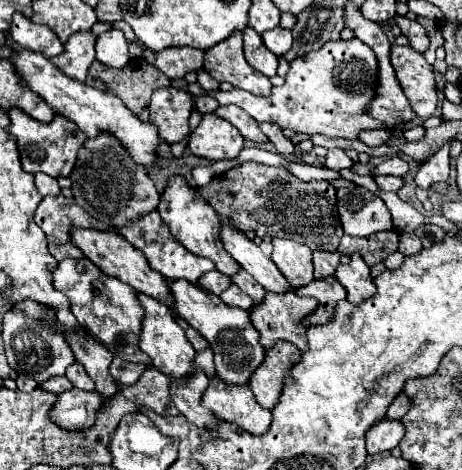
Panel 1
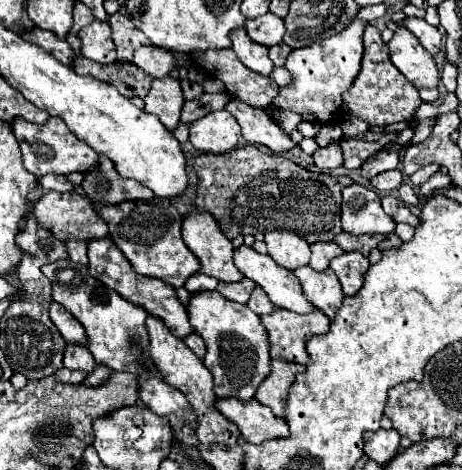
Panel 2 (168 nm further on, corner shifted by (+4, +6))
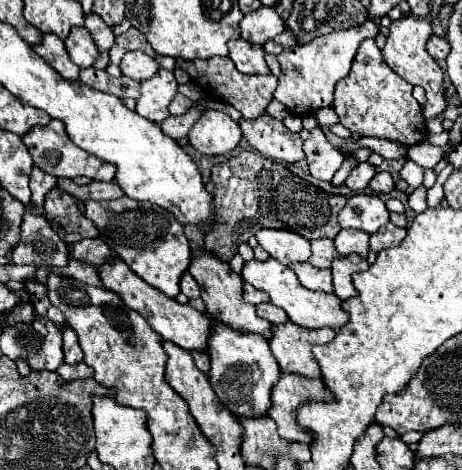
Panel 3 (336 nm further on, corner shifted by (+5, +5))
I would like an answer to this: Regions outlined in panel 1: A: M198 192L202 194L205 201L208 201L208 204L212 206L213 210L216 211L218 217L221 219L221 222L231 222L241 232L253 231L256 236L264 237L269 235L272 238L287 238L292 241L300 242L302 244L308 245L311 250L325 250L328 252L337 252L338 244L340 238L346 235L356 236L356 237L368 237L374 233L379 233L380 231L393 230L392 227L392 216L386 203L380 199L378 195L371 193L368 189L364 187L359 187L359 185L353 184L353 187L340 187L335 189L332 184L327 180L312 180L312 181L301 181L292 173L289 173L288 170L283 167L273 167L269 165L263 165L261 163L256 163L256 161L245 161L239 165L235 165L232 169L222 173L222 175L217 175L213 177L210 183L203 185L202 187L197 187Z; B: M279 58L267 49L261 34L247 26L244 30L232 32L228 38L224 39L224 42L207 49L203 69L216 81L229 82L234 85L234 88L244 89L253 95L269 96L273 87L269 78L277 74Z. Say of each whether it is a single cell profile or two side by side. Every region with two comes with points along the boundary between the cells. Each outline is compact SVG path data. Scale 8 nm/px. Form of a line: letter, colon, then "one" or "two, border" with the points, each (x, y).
A: two, border (335, 189), (337, 213), (344, 233)
B: two, border (243, 30), (242, 52), (245, 60), (255, 70), (258, 70), (268, 78)

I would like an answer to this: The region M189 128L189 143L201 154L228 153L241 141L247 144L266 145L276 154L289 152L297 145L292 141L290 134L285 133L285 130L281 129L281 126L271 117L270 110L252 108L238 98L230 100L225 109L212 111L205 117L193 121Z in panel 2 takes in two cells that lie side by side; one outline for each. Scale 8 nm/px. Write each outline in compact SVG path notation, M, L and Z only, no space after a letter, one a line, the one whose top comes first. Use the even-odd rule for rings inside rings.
M237 98L228 102L226 111L229 111L240 125L244 143L266 145L276 154L289 152L297 145L290 134L285 133L271 117L270 110L252 108Z
M226 108L193 121L189 128L189 143L201 154L228 153L242 141L241 127Z

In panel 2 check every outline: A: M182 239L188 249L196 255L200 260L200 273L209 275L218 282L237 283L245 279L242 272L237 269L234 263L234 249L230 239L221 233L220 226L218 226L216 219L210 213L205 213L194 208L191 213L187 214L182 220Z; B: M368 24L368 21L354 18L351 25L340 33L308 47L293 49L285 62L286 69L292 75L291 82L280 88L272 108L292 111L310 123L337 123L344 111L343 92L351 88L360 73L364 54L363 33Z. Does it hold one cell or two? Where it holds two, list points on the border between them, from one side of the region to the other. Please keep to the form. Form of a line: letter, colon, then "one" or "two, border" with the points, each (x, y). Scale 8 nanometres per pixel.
A: one
B: one

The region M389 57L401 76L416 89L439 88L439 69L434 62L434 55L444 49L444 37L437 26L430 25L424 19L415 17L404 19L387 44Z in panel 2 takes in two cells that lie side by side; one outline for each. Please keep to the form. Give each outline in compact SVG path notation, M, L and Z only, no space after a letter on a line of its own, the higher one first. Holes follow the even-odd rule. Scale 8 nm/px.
M415 17L404 19L402 24L403 28L412 32L430 55L434 56L438 51L444 49L444 37L438 31L437 26L430 25L424 19Z
M400 24L387 44L389 57L401 76L416 89L439 88L439 69L418 39Z

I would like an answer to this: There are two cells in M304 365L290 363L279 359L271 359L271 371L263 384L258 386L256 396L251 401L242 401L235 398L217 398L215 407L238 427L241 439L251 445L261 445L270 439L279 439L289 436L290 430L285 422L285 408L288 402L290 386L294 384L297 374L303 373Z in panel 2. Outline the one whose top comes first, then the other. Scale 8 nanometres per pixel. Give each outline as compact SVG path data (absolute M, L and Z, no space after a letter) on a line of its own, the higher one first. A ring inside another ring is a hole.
M271 359L271 371L263 384L258 386L255 399L269 407L275 417L285 420L285 408L288 402L290 386L297 374L303 373L304 365Z
M217 398L216 409L238 427L241 439L251 445L261 445L270 439L289 436L287 422L275 417L274 412L257 399L242 401L235 398Z

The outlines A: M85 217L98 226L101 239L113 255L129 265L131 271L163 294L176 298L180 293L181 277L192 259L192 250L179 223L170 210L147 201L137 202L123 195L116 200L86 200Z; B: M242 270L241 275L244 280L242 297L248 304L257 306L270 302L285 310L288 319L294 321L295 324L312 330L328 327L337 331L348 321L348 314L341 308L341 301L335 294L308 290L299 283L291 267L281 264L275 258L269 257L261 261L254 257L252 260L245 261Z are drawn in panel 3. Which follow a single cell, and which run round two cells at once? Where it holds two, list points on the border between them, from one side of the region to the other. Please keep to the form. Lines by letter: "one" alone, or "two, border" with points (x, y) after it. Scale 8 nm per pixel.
A: one
B: two, border (244, 283), (250, 283), (257, 289), (262, 290), (270, 301)

